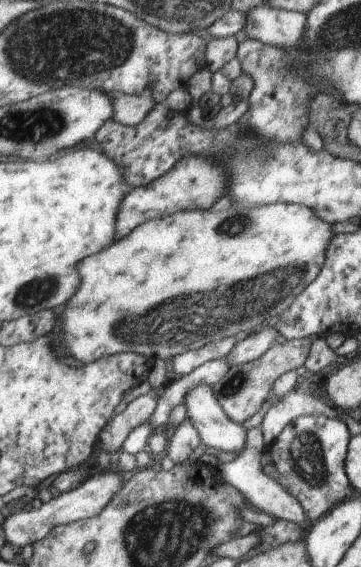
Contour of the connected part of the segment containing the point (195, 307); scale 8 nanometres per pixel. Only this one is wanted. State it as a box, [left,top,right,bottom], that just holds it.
[59,198,335,364]

